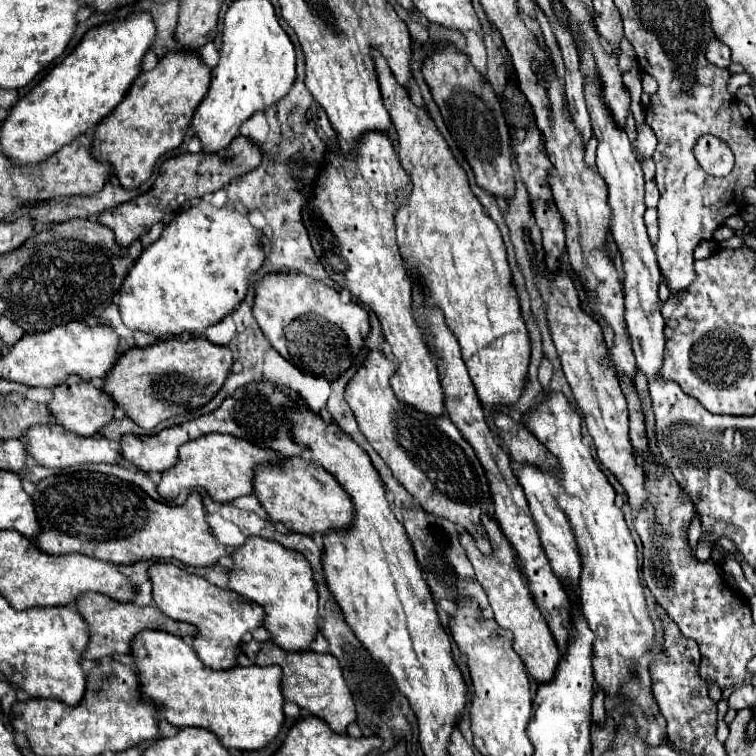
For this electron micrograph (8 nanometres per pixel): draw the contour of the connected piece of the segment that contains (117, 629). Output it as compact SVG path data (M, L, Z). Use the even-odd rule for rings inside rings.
M86 592L78 598L78 610L84 616L84 620L90 626L90 644L84 654L84 658L90 660L102 660L102 658L114 658L116 654L130 654L132 640L144 630L164 630L176 636L188 636L194 638L198 628L192 624L180 624L168 616L164 616L156 606L134 606L132 602L116 602L108 600L108 596L100 596L98 592Z

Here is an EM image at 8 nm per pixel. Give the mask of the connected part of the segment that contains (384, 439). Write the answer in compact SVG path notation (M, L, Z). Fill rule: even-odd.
M372 350L364 366L350 380L344 398L356 416L360 432L390 466L394 478L426 512L464 526L464 530L476 540L480 552L492 554L488 534L480 520L482 514L490 514L490 510L486 512L486 506L492 506L492 496L488 476L474 448L464 440L448 416L432 418L398 402L390 386L390 376L394 376L394 372L396 366L384 356L384 352ZM478 504L484 506L482 514L476 512Z

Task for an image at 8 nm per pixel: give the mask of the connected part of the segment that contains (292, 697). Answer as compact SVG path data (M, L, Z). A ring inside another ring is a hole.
M248 642L242 646L242 652L256 664L256 666L282 666L282 692L288 702L298 704L300 708L308 710L310 714L328 722L328 726L338 732L346 734L350 722L356 722L356 706L354 698L348 690L348 684L340 672L340 662L332 654L318 654L314 650L308 652L284 652L274 642Z

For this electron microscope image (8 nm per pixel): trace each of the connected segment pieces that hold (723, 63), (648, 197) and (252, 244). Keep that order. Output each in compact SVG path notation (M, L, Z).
M716 40L710 42L706 54L708 54L708 60L712 60L720 68L728 68L732 64L732 60L730 60L730 48L726 44L722 44L720 40L718 42Z
M652 180L645 181L645 195L644 202L647 207L654 206L654 203L658 203L660 198L659 190L656 186L656 183Z
M202 200L194 208L180 210L164 228L162 236L142 252L142 256L132 266L132 272L128 272L118 298L122 322L132 330L150 334L204 334L206 328L232 314L244 300L250 276L256 274L266 260L266 252L262 250L262 236L264 230L250 226L248 214L238 212L236 208L230 210L230 206L216 208Z

